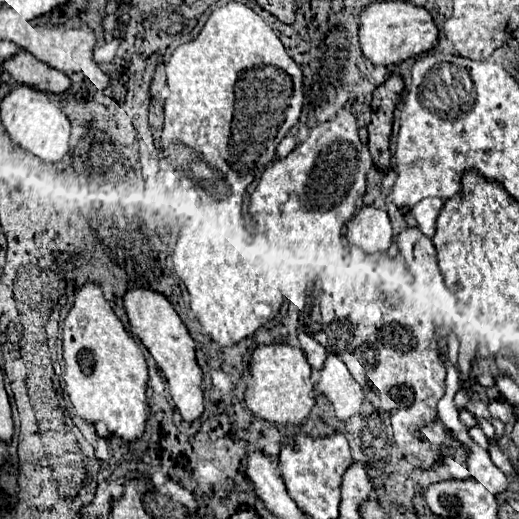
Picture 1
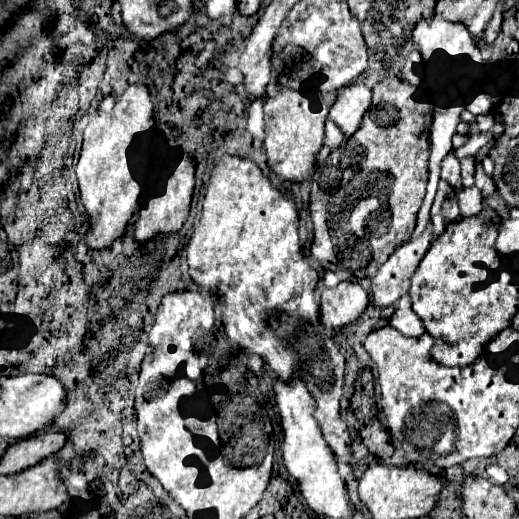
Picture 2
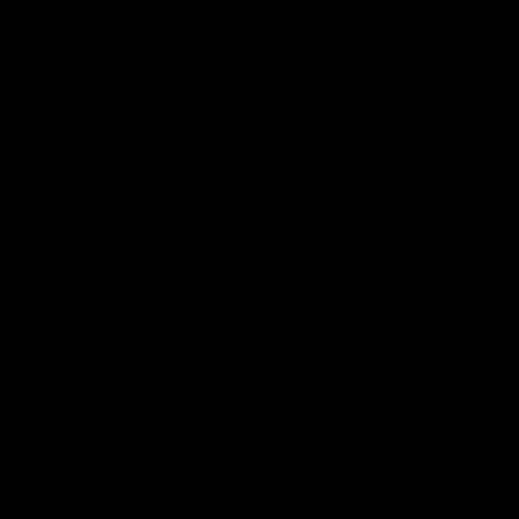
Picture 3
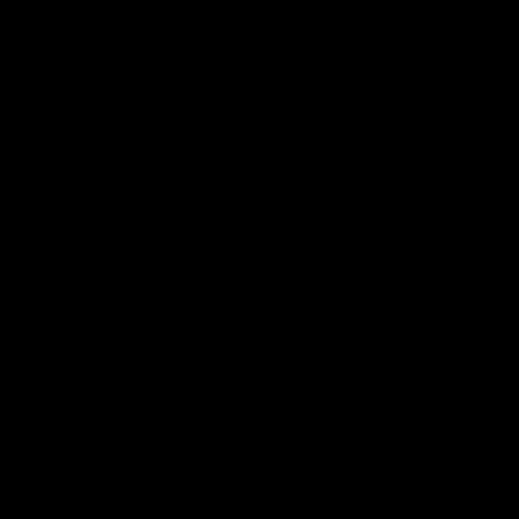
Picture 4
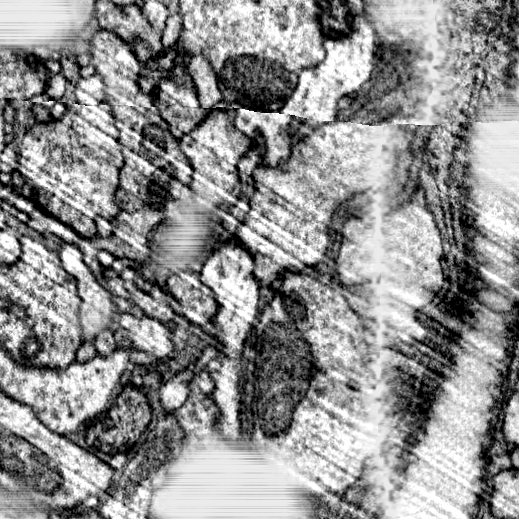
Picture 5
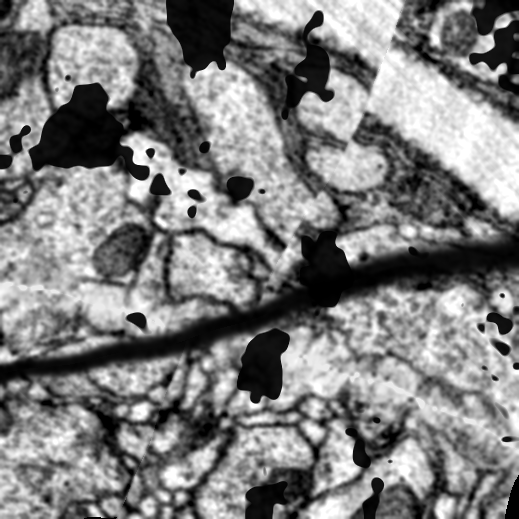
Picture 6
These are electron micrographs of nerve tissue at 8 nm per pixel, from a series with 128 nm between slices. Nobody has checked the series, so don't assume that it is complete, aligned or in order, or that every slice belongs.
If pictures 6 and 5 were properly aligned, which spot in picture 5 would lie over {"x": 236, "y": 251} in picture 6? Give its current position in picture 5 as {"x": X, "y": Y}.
{"x": 242, "y": 197}

